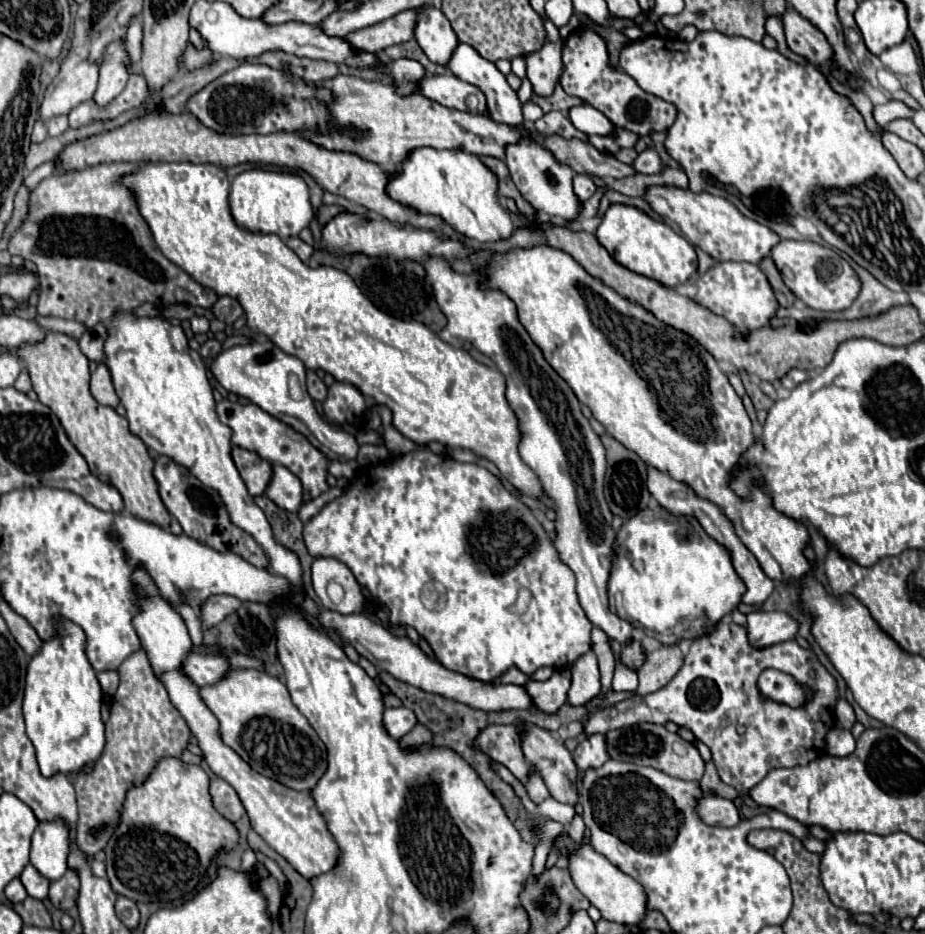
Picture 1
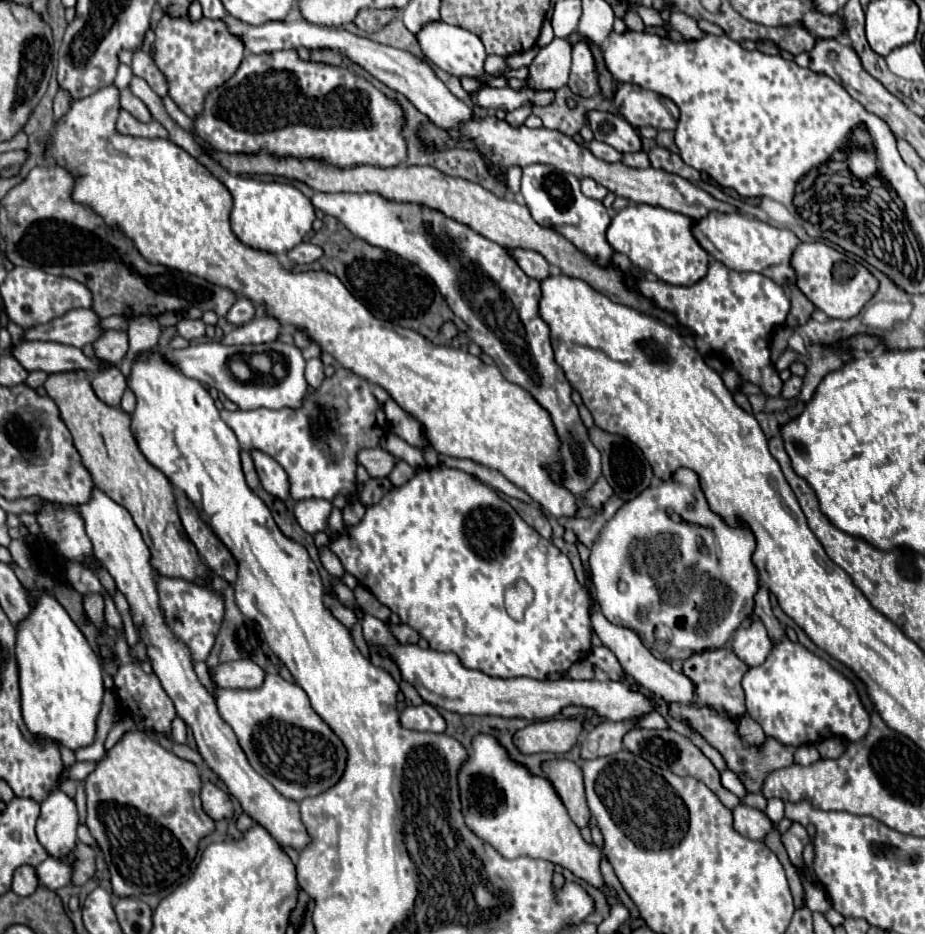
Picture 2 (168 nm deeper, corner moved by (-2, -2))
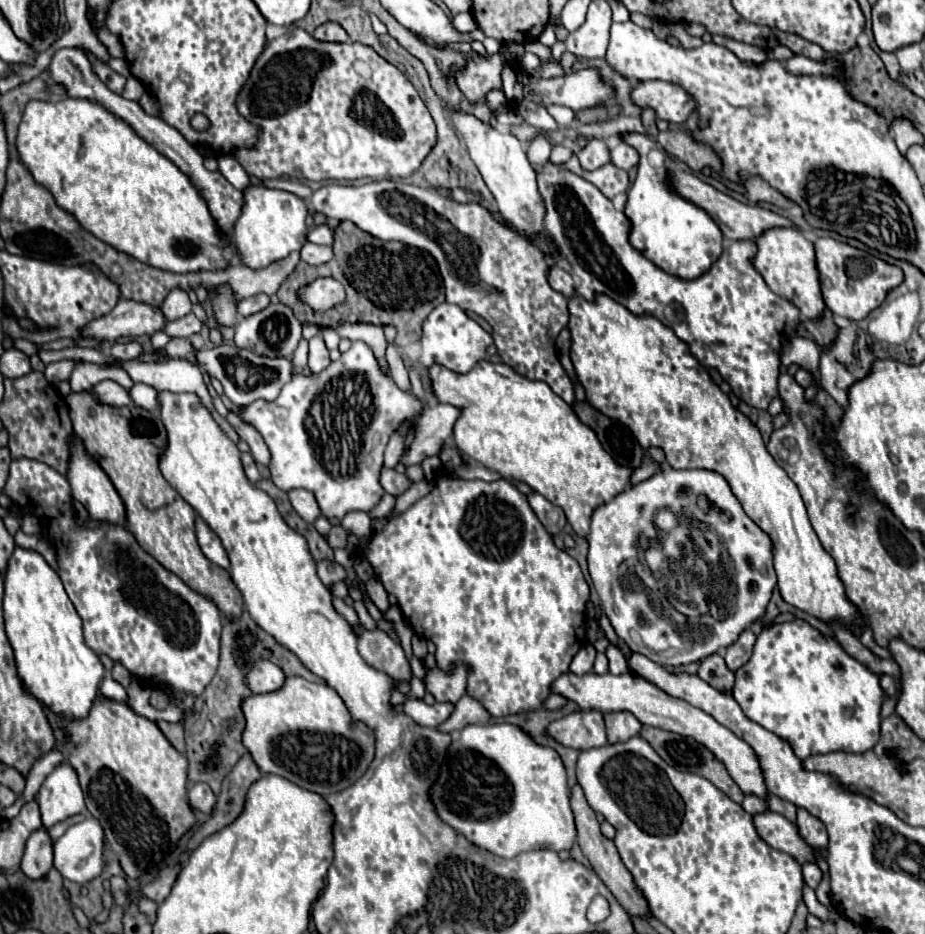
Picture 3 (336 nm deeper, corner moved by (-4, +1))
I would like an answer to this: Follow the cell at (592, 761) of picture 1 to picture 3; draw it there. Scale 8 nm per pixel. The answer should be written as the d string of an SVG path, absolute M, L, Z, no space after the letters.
M611 712L605 716L605 728L607 728L607 742L617 744L637 736L641 730L641 722L629 712Z

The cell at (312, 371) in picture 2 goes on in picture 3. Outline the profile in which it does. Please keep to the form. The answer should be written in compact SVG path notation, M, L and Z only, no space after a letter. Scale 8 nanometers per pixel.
M321 334L313 336L309 340L309 368L311 368L311 372L317 374L317 372L325 370L329 366L329 362L331 362L329 360L329 352L327 352L327 348L323 344Z

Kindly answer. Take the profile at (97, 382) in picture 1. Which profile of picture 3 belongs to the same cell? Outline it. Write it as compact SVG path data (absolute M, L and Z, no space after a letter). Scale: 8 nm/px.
M103 380L93 386L93 394L99 402L109 404L109 406L127 406L131 402L129 392L119 386L115 380Z

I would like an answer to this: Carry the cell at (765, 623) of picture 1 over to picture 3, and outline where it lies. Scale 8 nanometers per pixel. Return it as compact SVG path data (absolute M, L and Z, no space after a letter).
M743 630L741 636L737 638L735 644L731 644L725 652L725 662L731 670L737 670L741 668L743 664L747 664L751 658L751 652L753 652L753 644L755 644L755 634L751 630Z

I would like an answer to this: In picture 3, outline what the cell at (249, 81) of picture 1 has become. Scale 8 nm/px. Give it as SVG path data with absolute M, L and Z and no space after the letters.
M293 28L289 34L275 38L271 42L267 42L265 50L261 52L261 56L257 58L255 66L251 68L251 74L247 78L247 84L241 88L241 92L237 94L237 112L249 120L253 126L259 128L257 134L257 142L251 148L237 148L233 152L235 160L245 168L247 174L255 176L255 178L279 178L279 176L289 176L289 178L307 178L307 180L357 180L357 178L405 178L411 176L421 162L425 160L425 156L429 154L429 150L435 144L435 124L433 118L429 114L429 110L425 108L425 104L421 102L417 90L413 88L413 84L403 76L403 72L399 72L395 66L391 66L389 62L385 62L377 52L373 52L369 46L363 46L359 42L347 42L347 44L331 44L331 42L317 42L311 38L311 34L307 34L301 28Z

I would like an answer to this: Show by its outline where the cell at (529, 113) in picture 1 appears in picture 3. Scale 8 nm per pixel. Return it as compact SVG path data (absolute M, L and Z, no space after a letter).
M537 134L537 136L531 140L531 144L529 144L529 152L527 152L529 162L533 164L535 170L539 170L539 168L549 160L549 154L551 154L551 144L549 144L549 140L547 140L543 134Z

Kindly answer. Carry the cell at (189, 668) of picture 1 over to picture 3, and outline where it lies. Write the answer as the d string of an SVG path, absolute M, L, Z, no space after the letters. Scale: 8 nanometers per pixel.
M257 660L257 664L245 676L247 688L255 694L279 690L283 686L283 680L285 680L283 670L269 660Z

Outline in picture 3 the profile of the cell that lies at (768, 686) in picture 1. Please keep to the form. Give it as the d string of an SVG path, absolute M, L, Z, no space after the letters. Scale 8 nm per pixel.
M797 620L797 624L769 624L769 628L757 636L751 660L735 672L733 698L747 718L787 740L801 760L839 750L865 752L879 740L879 710L883 702L879 676L853 660L837 640L827 640L803 620Z

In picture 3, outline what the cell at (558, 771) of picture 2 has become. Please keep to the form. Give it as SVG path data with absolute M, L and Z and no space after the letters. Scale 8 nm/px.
M575 784L571 788L571 810L575 814L575 826L577 826L577 842L583 850L583 854L589 858L593 870L597 872L597 876L603 880L603 884L611 890L611 894L617 898L617 902L633 916L639 916L639 918L645 918L647 916L647 902L639 896L637 888L635 888L635 882L629 874L629 870L623 866L619 854L617 854L617 848L611 840L607 840L601 830L599 830L599 822L595 818L595 812L591 810L591 806L587 804L585 800L585 794L583 794L583 788L579 784Z

